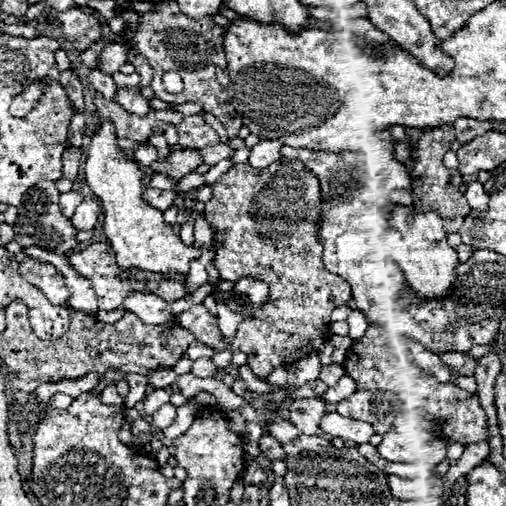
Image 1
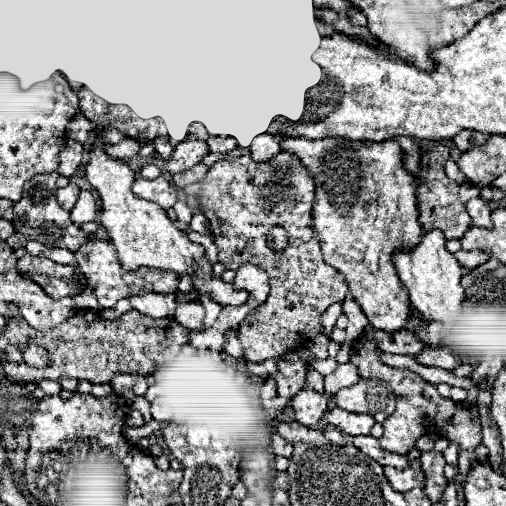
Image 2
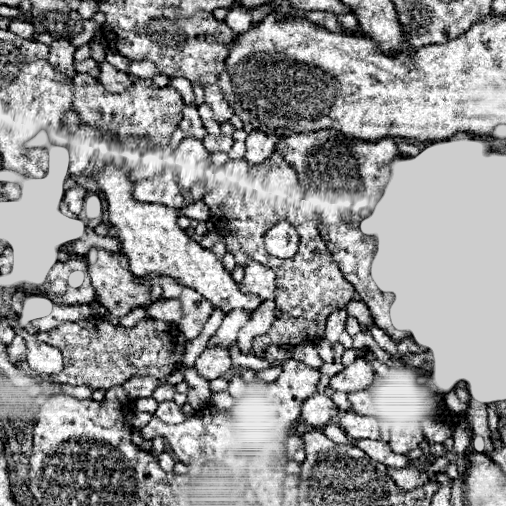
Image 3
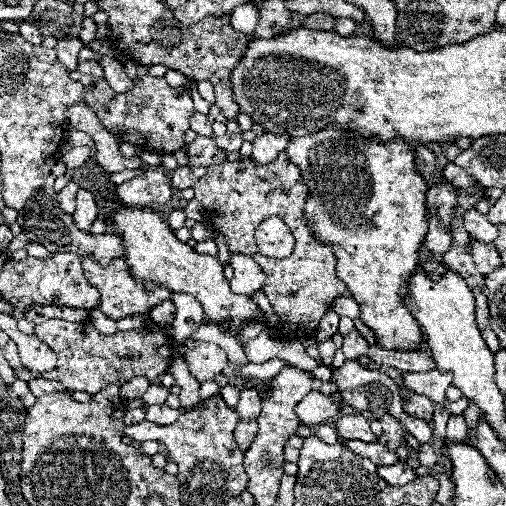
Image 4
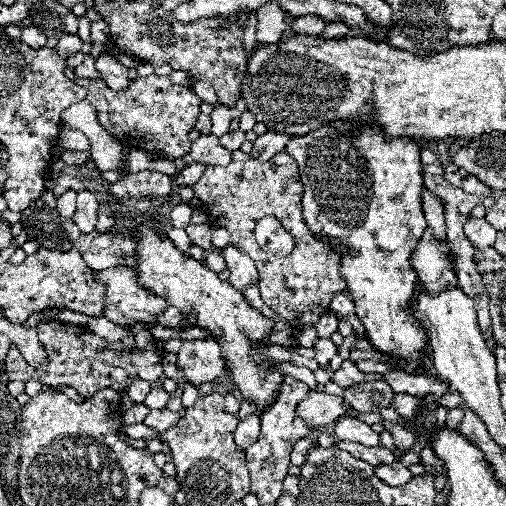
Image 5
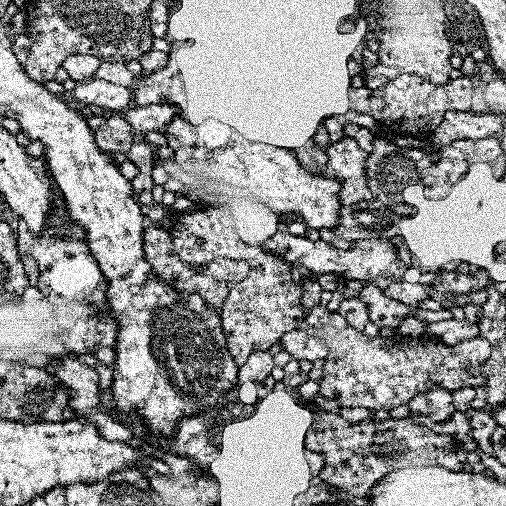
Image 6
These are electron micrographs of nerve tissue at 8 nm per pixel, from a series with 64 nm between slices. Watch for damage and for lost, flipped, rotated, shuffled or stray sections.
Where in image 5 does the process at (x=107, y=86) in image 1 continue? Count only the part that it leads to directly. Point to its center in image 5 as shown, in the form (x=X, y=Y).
(x=87, y=71)

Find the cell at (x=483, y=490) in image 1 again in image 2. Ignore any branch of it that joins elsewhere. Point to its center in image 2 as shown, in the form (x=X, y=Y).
(x=491, y=501)

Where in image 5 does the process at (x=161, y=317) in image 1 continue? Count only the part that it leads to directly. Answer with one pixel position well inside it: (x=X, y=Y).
(x=172, y=319)

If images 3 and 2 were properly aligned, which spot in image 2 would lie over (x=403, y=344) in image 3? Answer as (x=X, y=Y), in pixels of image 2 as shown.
(x=396, y=343)

